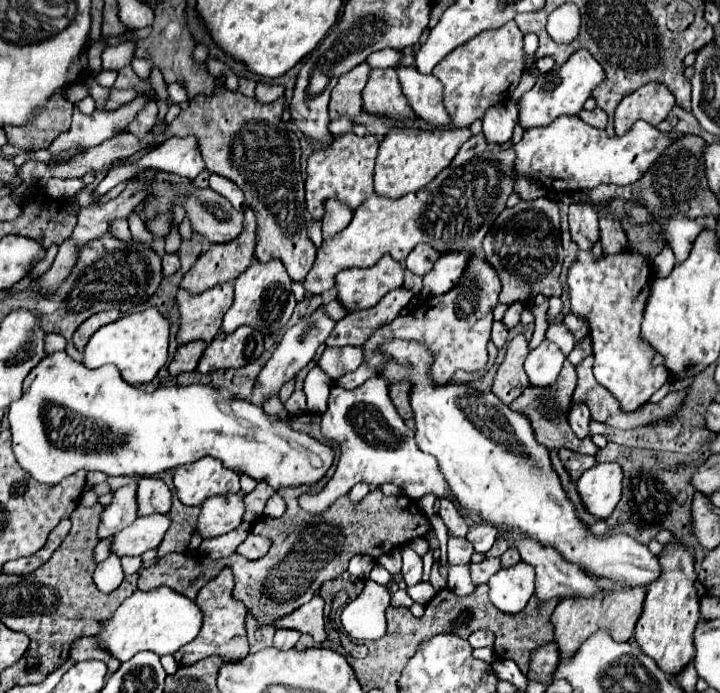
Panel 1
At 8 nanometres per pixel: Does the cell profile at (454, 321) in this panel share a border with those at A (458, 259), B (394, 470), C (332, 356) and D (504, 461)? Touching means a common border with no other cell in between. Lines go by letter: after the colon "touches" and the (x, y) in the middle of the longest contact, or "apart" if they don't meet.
A: touches (460, 276)
B: touches (384, 379)
C: touches (363, 354)
D: touches (410, 364)

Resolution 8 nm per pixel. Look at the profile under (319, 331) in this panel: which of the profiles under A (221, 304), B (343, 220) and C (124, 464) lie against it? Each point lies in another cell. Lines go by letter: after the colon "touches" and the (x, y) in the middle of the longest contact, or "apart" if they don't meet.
A: apart
B: apart
C: touches (255, 404)

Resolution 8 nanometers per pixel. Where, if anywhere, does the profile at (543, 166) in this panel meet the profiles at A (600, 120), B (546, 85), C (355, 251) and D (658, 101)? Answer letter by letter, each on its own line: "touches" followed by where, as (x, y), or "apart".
A: touches (589, 124)
B: touches (552, 121)
C: touches (514, 159)
D: touches (635, 122)

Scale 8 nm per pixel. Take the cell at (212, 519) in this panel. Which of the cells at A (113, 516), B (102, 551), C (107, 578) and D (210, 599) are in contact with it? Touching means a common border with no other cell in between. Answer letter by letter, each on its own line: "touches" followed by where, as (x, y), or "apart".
A: apart
B: apart
C: apart
D: apart

